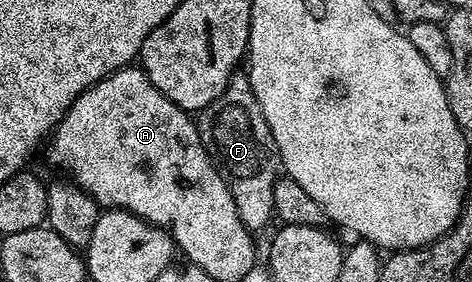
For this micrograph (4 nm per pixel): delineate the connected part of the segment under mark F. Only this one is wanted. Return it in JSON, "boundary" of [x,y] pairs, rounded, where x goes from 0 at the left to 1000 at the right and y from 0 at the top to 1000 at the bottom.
{"boundary":[[[496,266],[481,294],[472,337],[464,337],[464,351],[441,372],[436,387],[424,390],[415,436],[439,550],[451,567],[451,589],[481,649],[489,677],[489,706],[498,706],[498,748],[506,748],[506,777],[515,777],[515,791],[530,819],[547,819],[572,794],[583,770],[578,748],[583,649],[591,624],[587,511],[574,479],[574,450],[566,422],[557,422],[549,351],[540,351],[525,270]]]}

